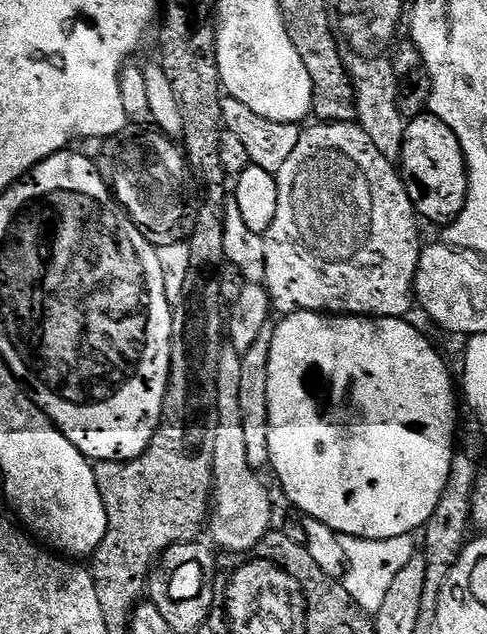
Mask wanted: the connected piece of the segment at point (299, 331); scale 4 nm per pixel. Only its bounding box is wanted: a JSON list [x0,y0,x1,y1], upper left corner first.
[268,313,460,541]

